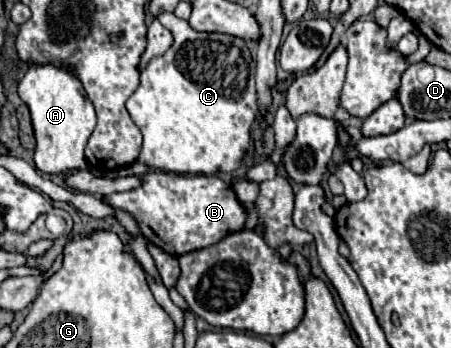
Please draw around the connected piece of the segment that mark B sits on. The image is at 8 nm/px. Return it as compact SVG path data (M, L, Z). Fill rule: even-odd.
M149 172L149 176L143 176L141 186L138 189L131 190L126 194L111 194L107 196L109 204L113 208L125 210L129 212L139 228L141 234L155 244L157 248L161 248L163 252L171 254L171 256L181 256L193 250L201 250L207 246L217 244L221 238L225 238L231 232L239 232L245 228L247 224L247 212L245 206L237 200L237 196L233 194L231 184L223 182L219 176L203 176L203 174L195 174L195 176L183 176L183 174L171 174L171 172Z

